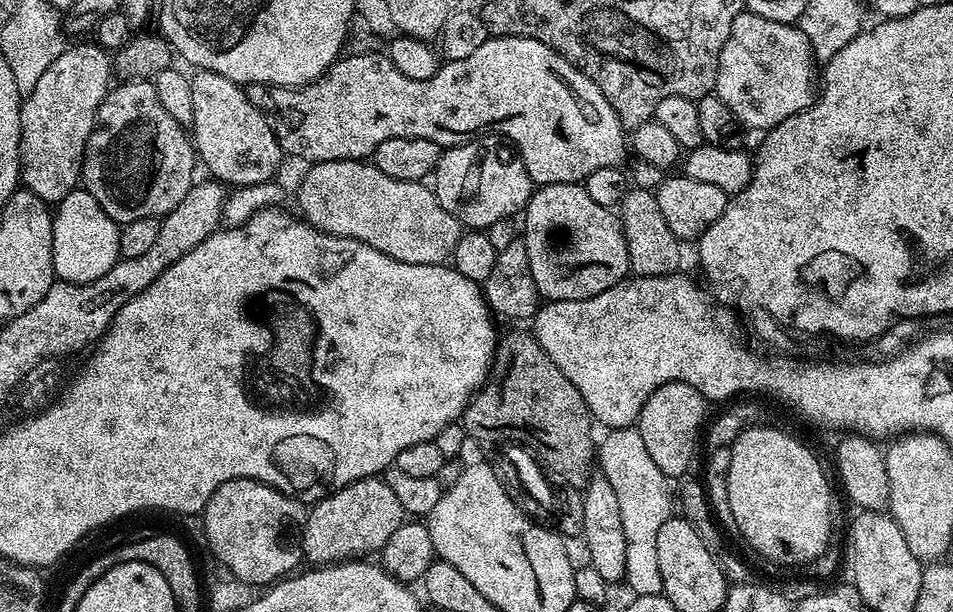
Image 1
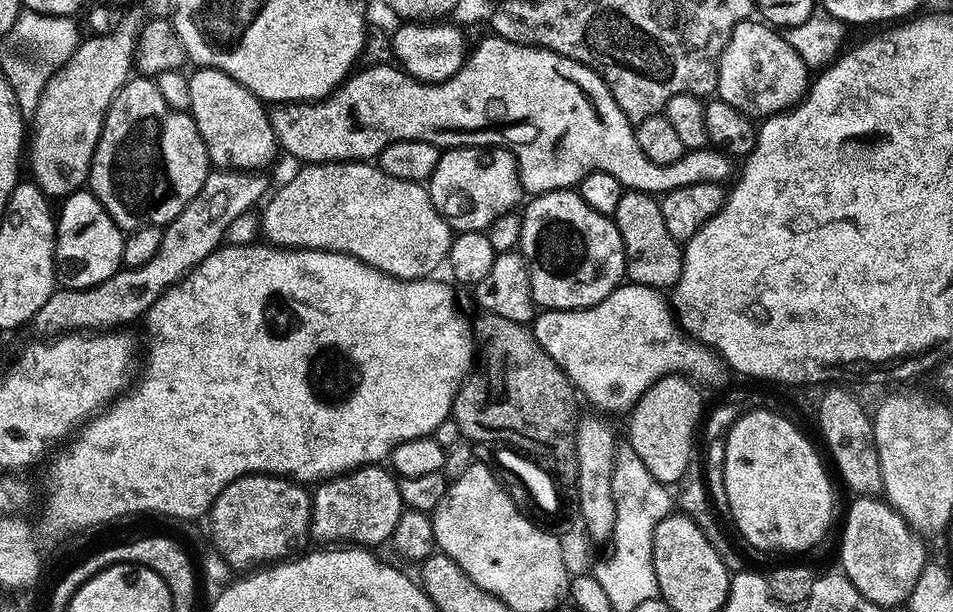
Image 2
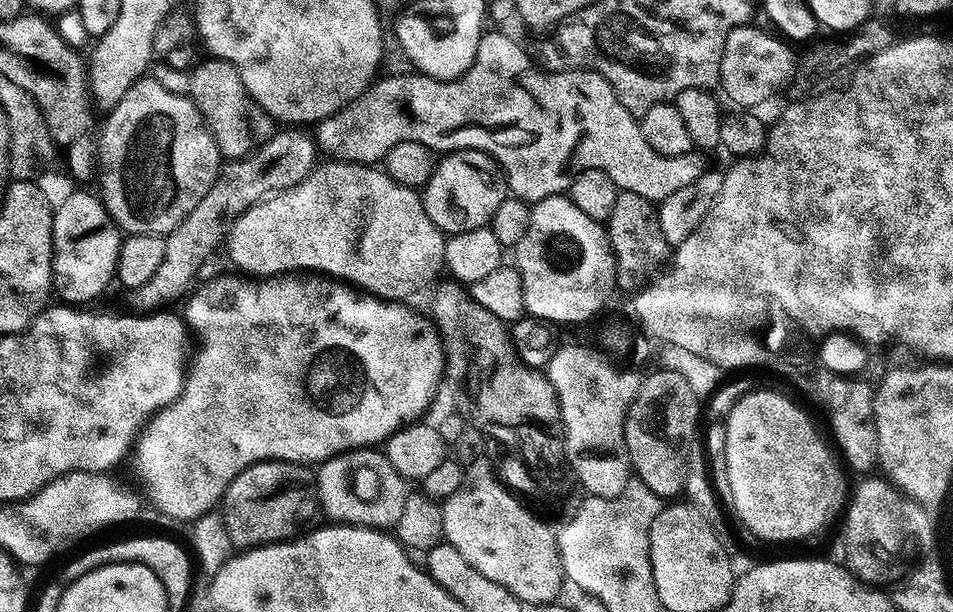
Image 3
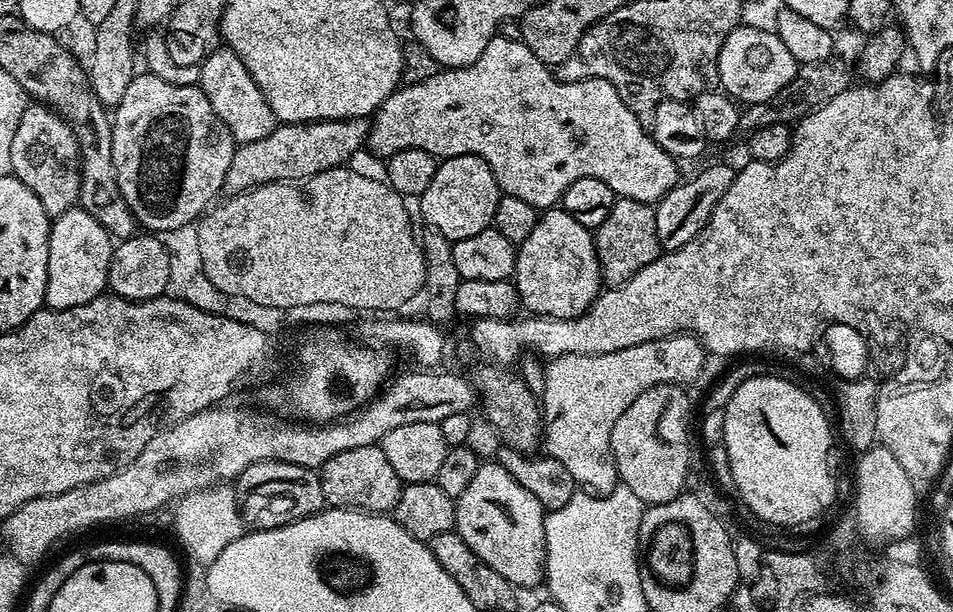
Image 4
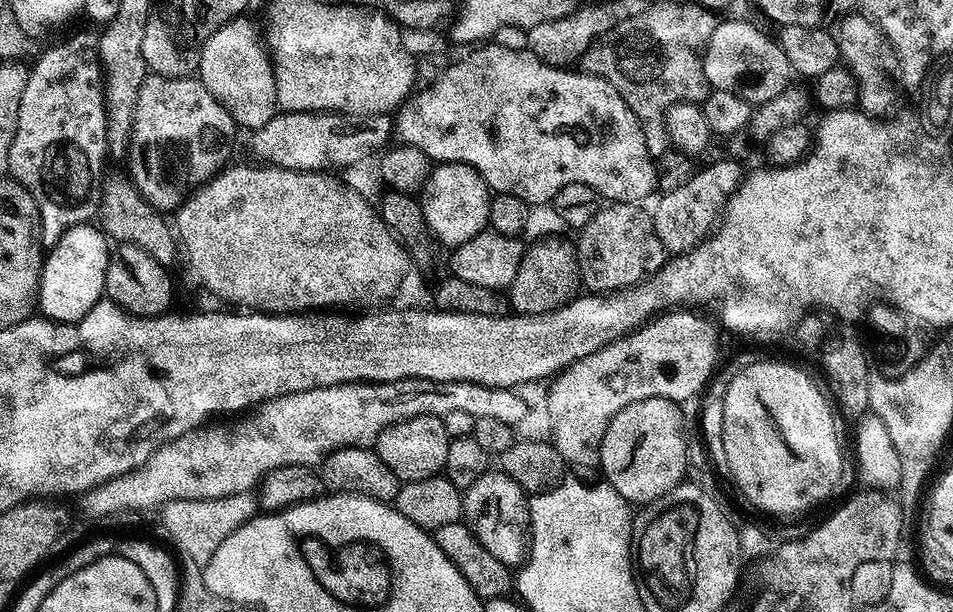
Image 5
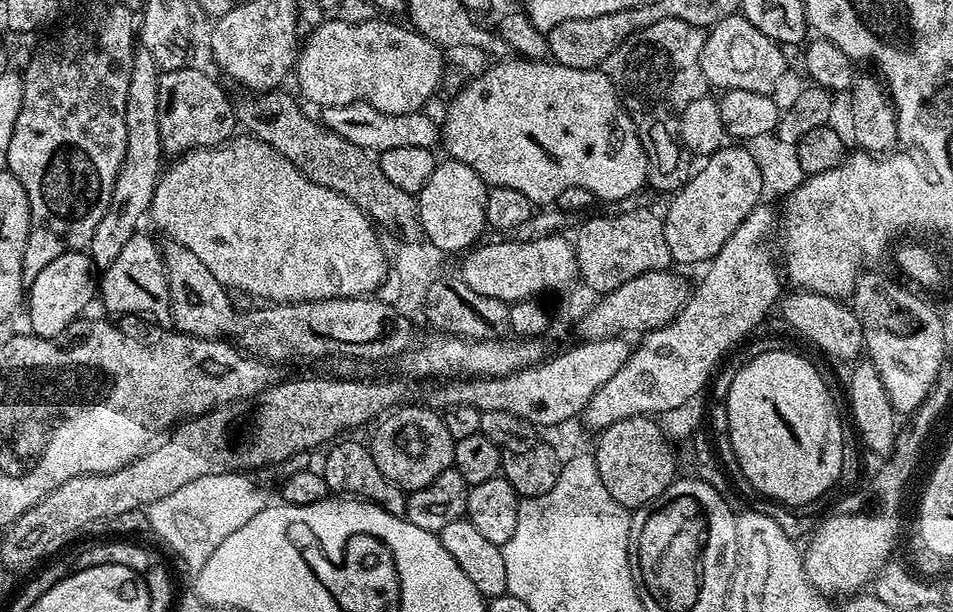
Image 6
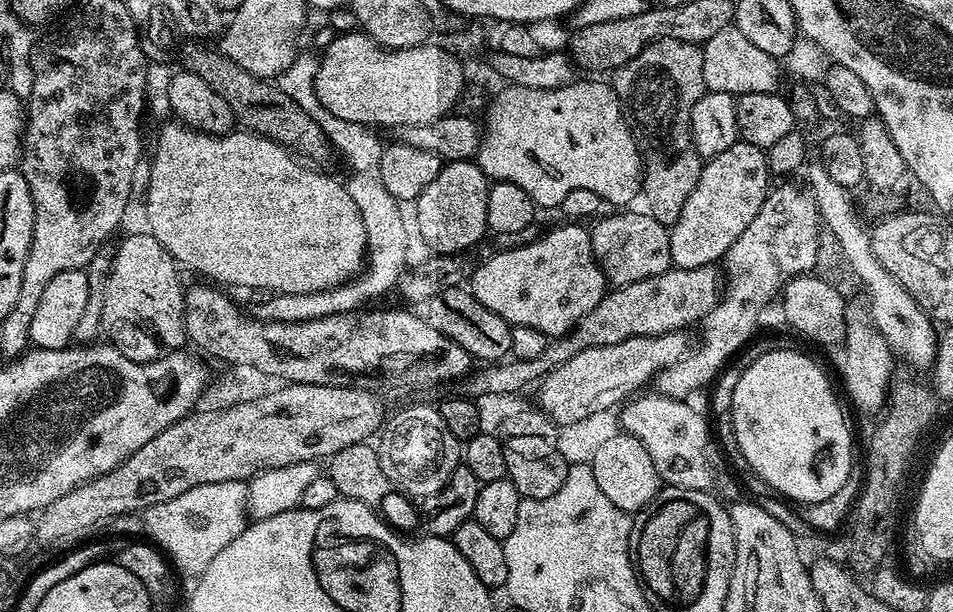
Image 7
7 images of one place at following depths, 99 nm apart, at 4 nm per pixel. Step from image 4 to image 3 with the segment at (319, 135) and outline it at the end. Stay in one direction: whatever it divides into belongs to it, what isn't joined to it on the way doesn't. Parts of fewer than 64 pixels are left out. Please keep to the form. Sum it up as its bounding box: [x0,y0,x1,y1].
[131,131,318,313]

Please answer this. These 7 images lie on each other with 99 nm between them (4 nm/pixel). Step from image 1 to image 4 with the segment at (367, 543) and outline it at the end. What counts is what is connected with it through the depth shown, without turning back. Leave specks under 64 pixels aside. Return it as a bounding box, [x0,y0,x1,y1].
[318,444,402,514]

